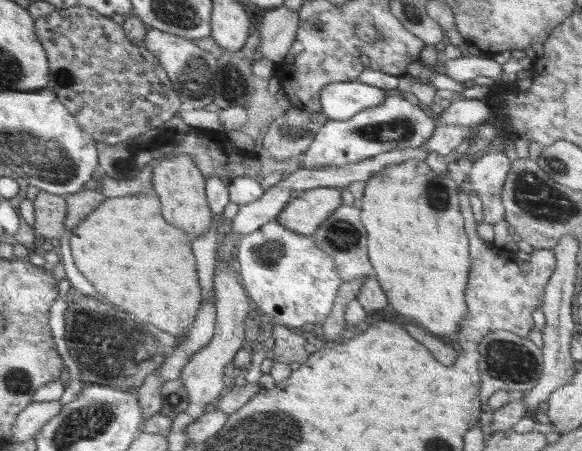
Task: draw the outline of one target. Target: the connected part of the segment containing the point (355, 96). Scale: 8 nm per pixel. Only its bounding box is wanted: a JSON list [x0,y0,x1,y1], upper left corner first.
[319,82,385,120]

